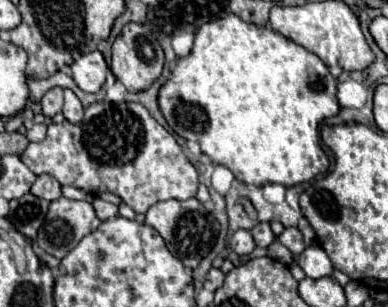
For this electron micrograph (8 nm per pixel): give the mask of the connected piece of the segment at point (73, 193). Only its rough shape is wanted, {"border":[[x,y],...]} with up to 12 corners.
{"border":[[62,186],[62,195],[92,202],[93,194],[72,186]]}

